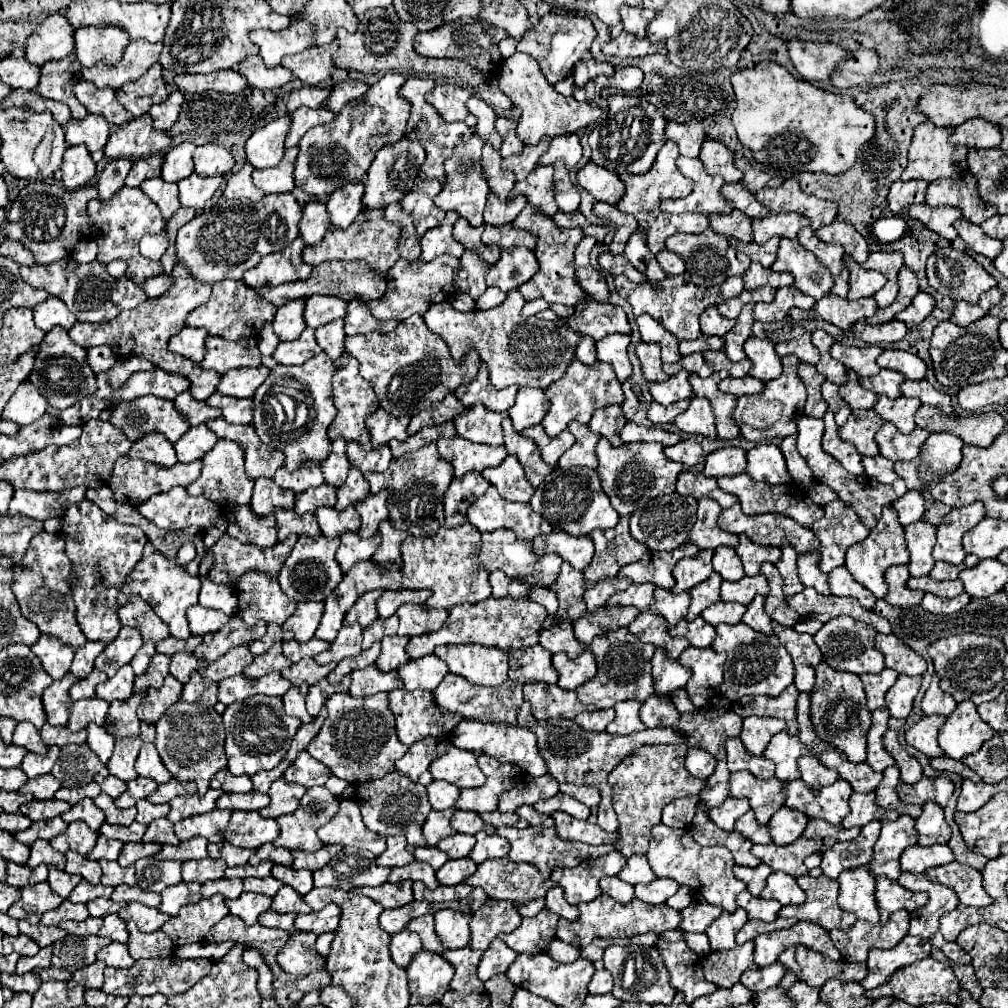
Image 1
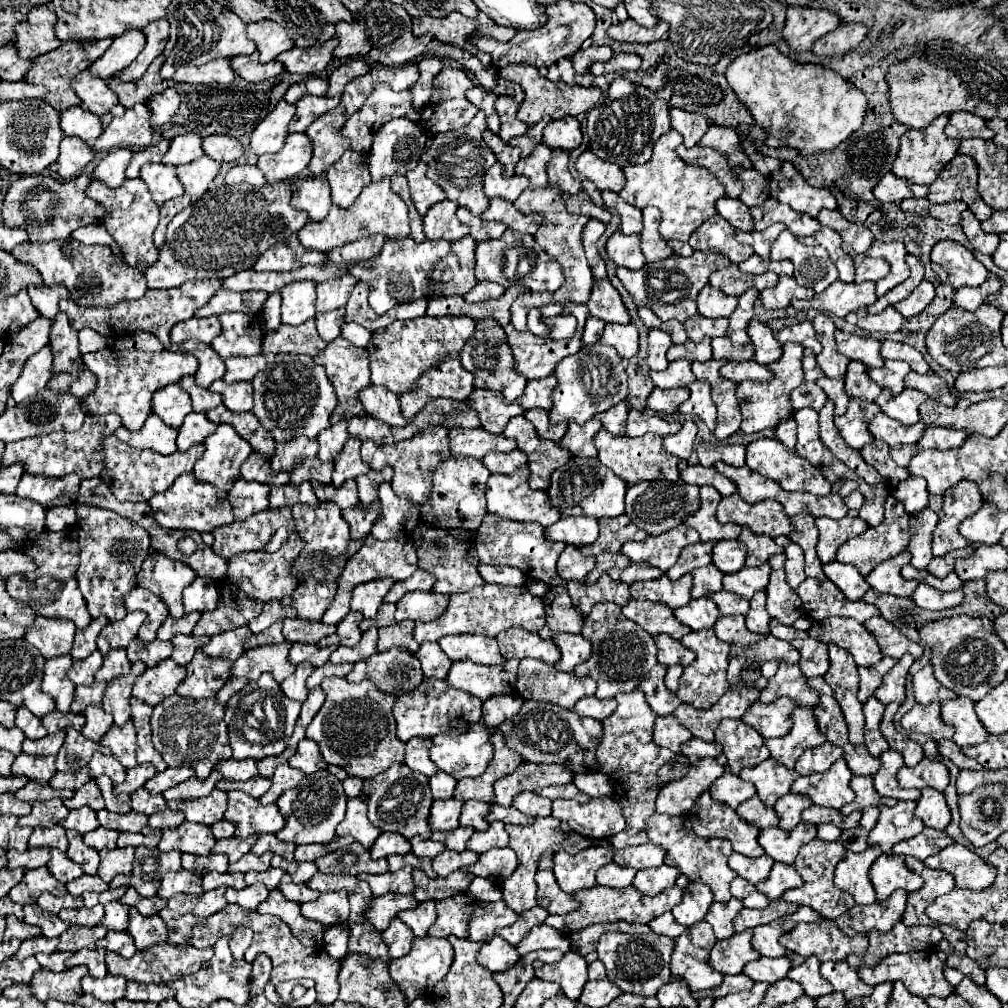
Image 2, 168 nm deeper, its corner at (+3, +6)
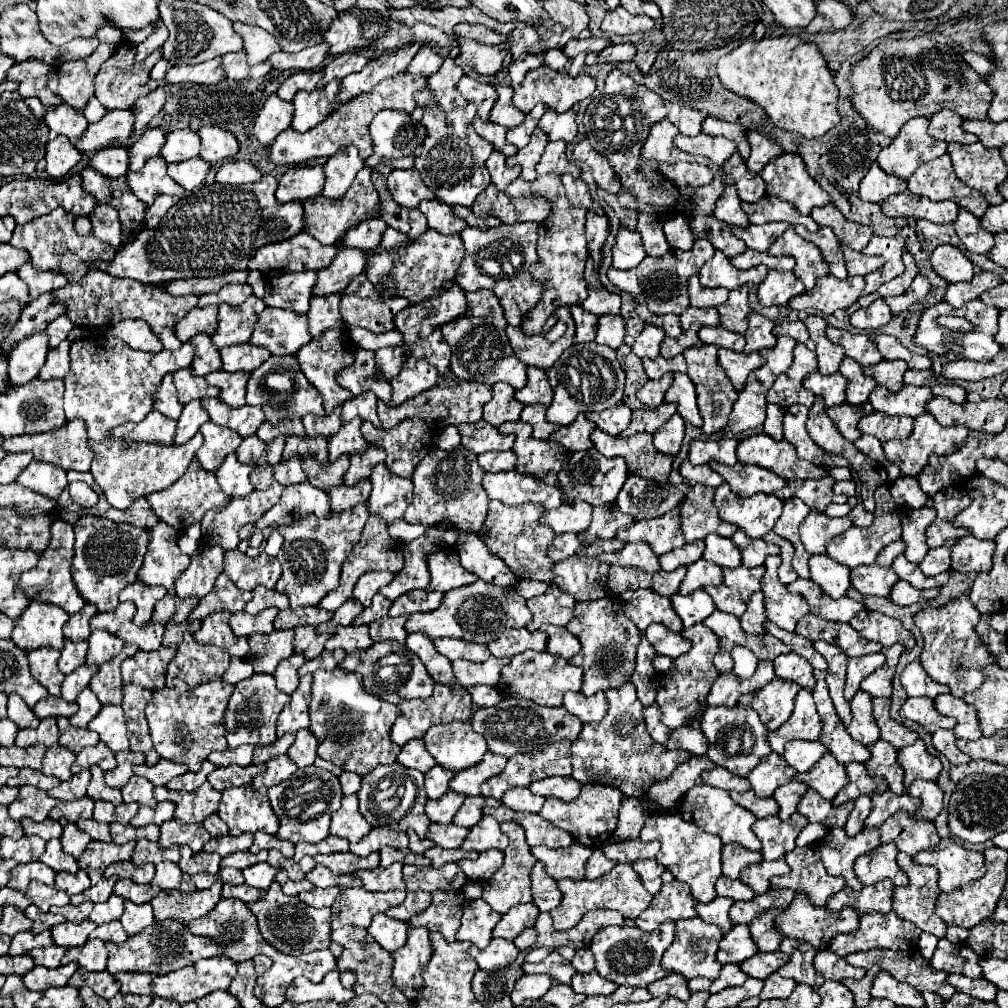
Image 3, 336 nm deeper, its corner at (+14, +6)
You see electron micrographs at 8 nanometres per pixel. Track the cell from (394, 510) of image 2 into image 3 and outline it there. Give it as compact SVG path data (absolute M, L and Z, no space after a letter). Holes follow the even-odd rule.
M377 465L369 479L373 485L367 501L369 513L385 517L387 525L395 519L403 519L403 513L413 499L413 483L409 479L393 477L385 465Z

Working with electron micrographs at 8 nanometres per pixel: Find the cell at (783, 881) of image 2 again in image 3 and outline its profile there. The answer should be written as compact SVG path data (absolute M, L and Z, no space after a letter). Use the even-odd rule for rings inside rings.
M779 859L779 861L761 861L757 865L751 865L751 867L745 867L739 875L739 879L749 885L755 895L761 895L761 893L767 893L769 885L771 885L771 877L775 875L787 875L789 873L789 865L785 863L785 859Z

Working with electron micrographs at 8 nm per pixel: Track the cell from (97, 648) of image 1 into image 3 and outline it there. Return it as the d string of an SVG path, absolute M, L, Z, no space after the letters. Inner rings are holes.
M85 605L79 613L75 613L69 621L67 621L67 625L65 625L65 639L69 639L69 641L75 641L75 643L79 643L79 641L87 641L89 639L89 635L91 635L91 629L89 629L89 619L93 617L97 613L97 607L95 605Z

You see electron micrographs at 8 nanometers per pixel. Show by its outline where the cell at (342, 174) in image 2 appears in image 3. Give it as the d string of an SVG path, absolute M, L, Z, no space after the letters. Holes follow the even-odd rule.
M349 145L331 155L323 167L325 171L325 189L323 195L329 199L341 199L347 189L353 185L355 175L363 169L363 159L357 153L357 147Z

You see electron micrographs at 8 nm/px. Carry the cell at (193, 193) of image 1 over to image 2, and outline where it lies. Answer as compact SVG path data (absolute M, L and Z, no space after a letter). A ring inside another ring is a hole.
M204 155L202 159L180 165L178 167L178 179L182 181L186 193L196 199L208 191L208 185L210 185L210 181L214 181L218 171L220 171L220 163Z

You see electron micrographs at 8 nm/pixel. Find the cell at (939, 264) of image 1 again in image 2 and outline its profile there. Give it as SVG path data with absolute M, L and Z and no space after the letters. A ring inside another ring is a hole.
M940 241L932 249L932 269L936 277L952 287L978 287L986 281L986 267L970 249L954 241Z

